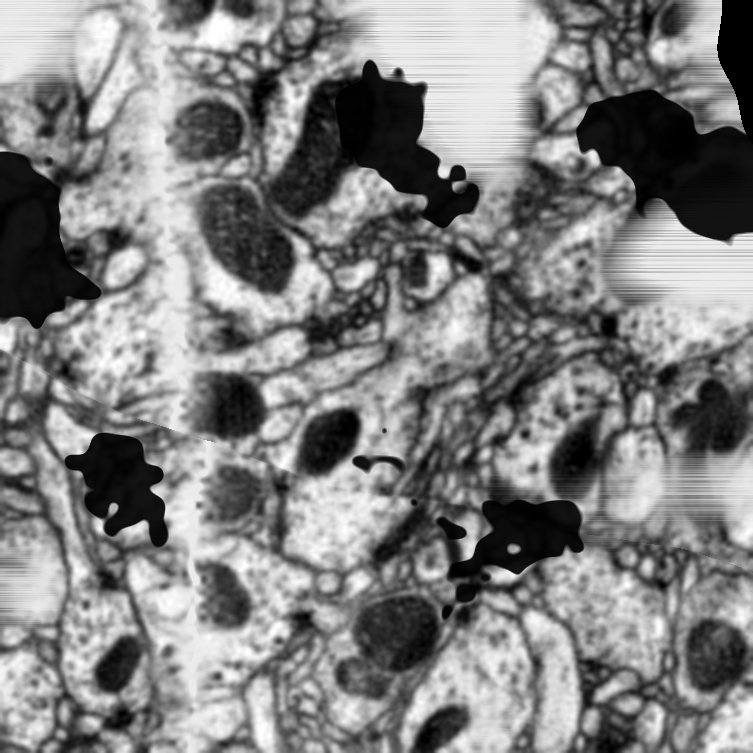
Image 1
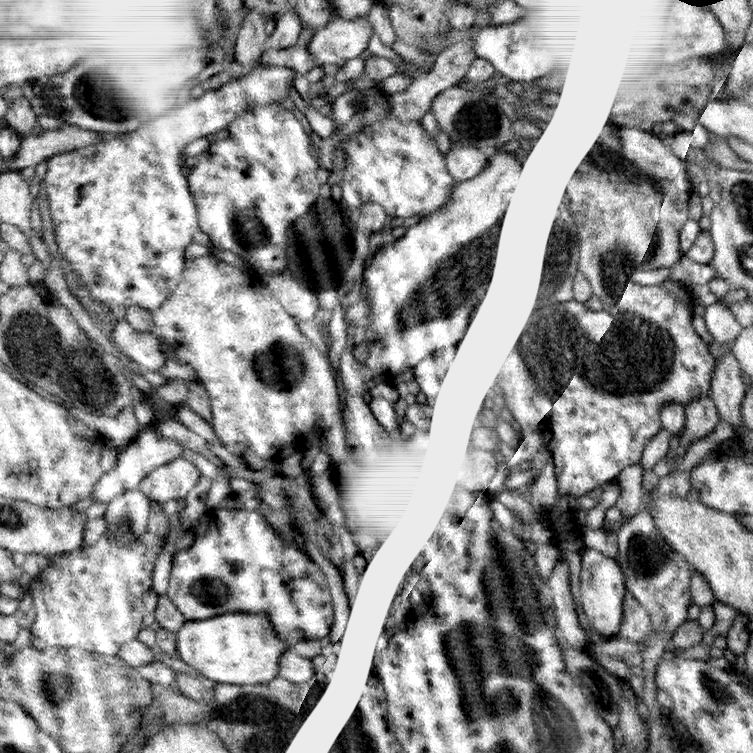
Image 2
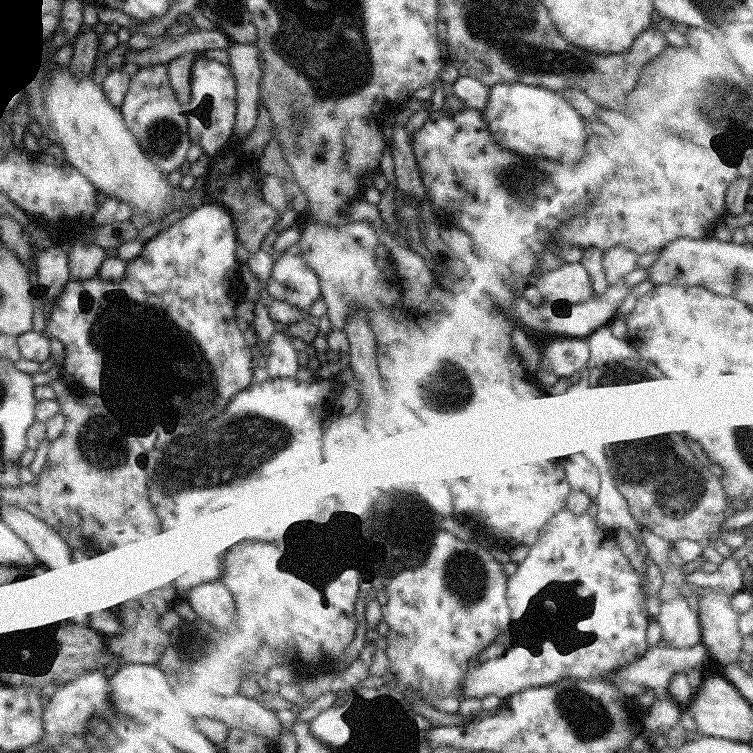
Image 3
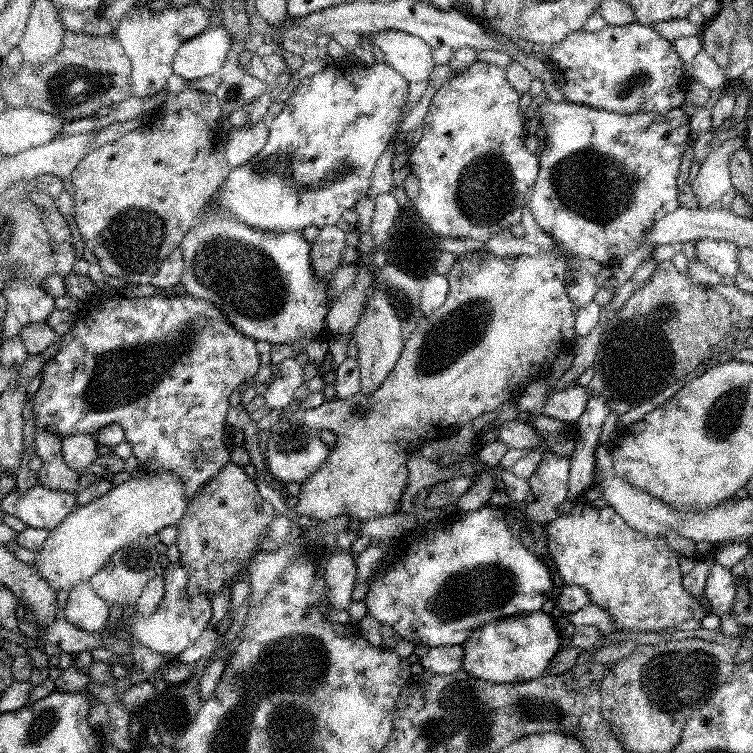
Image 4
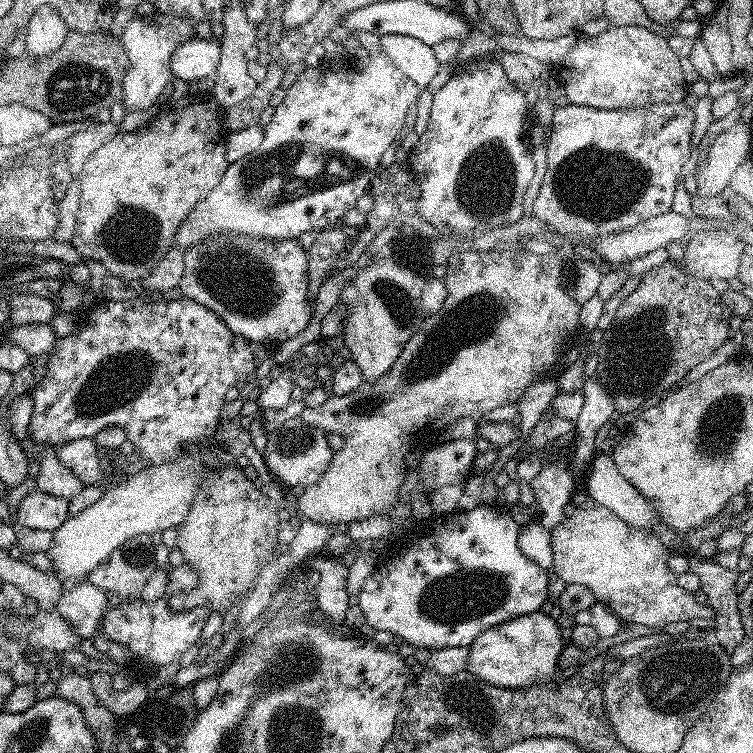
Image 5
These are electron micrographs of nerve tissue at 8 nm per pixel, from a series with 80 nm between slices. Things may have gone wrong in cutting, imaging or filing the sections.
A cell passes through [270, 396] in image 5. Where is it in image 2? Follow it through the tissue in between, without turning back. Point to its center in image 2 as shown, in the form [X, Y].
[431, 374]

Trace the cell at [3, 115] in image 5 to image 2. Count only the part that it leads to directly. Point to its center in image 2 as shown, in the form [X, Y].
[732, 118]

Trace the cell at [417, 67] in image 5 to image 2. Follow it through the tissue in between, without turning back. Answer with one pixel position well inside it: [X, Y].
[341, 40]

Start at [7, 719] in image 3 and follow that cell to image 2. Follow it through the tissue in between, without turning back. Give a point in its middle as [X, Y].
[693, 32]

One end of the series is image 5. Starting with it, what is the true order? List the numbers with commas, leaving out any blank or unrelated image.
5, 4, 1, 3, 2

